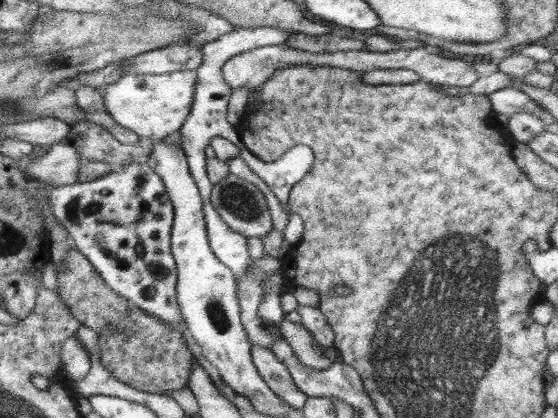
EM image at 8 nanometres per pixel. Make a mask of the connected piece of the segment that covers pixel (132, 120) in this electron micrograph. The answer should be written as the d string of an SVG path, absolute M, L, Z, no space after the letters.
M182 70L168 74L130 74L126 72L116 82L102 90L107 113L119 124L138 136L160 140L178 133L190 114L197 74Z

